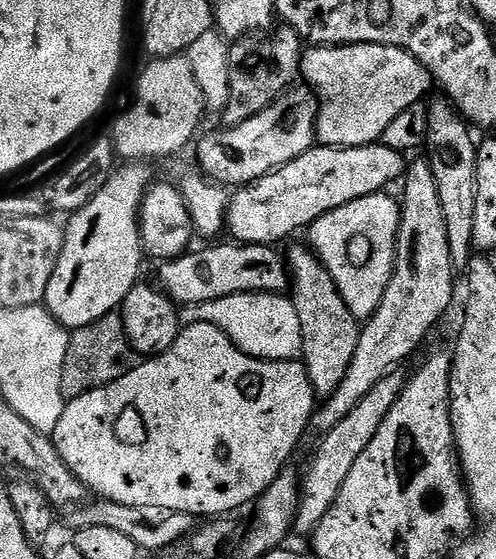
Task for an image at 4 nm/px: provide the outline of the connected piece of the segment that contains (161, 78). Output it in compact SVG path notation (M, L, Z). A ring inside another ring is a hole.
M187 55L156 58L151 63L136 84L136 105L117 118L110 133L117 157L124 162L164 160L182 151L197 139L196 131L206 117L202 86L194 78L194 66L190 66Z

